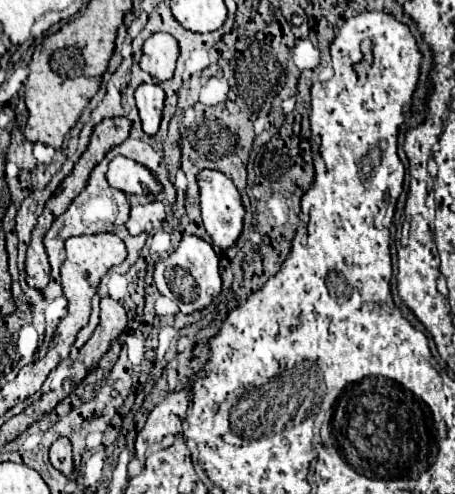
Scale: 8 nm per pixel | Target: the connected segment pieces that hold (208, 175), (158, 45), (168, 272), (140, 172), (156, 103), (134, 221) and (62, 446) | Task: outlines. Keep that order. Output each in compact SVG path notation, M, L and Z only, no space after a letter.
M214 169L200 171L198 185L200 185L200 209L202 209L204 227L206 227L208 235L212 237L212 243L226 251L236 245L236 241L242 233L242 225L244 225L244 205L242 205L240 193L224 173L214 171Z
M154 33L142 49L140 67L152 77L166 81L172 79L178 59L178 41L170 33Z
M188 235L188 237L182 239L178 249L168 259L162 259L162 261L156 263L154 281L156 281L158 291L164 297L172 299L180 307L182 313L192 315L196 311L202 311L222 291L222 277L220 277L218 255L214 253L212 245L206 243L204 239Z
M114 157L108 167L108 183L114 189L124 191L126 195L146 195L146 193L160 193L162 185L158 177L144 165L128 159L128 157Z
M142 83L134 95L136 95L140 119L142 119L142 129L144 129L144 133L154 135L160 127L164 103L166 103L166 93L156 83Z
M158 201L150 203L150 205L136 205L130 211L130 219L128 219L128 231L146 231L148 227L154 227L156 223L166 219L166 207Z
M60 437L58 441L52 443L52 447L50 447L50 461L64 475L70 475L74 471L72 445L70 445L70 441L66 437Z

